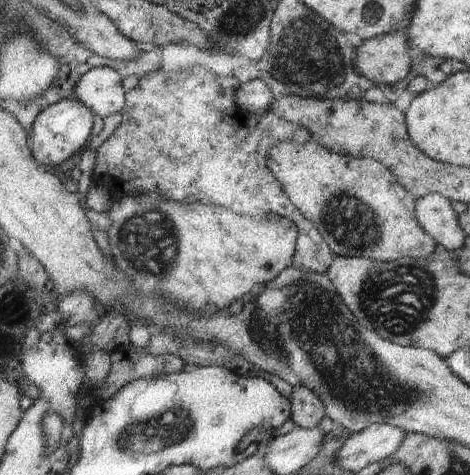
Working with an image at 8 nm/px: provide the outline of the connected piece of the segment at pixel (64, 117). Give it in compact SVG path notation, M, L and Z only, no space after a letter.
M79 98L62 100L47 110L43 111L36 120L31 134L31 145L37 162L48 168L63 164L67 158L81 154L94 136L95 115L88 104L81 102Z

